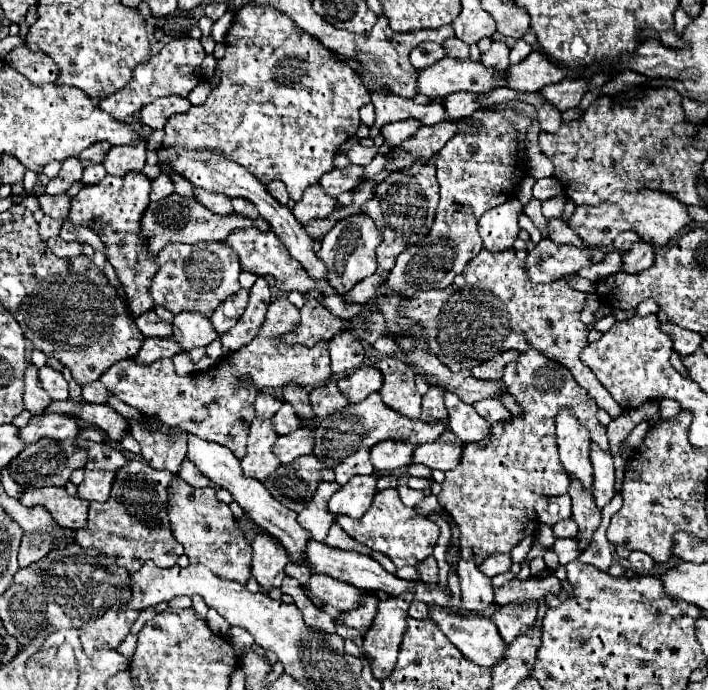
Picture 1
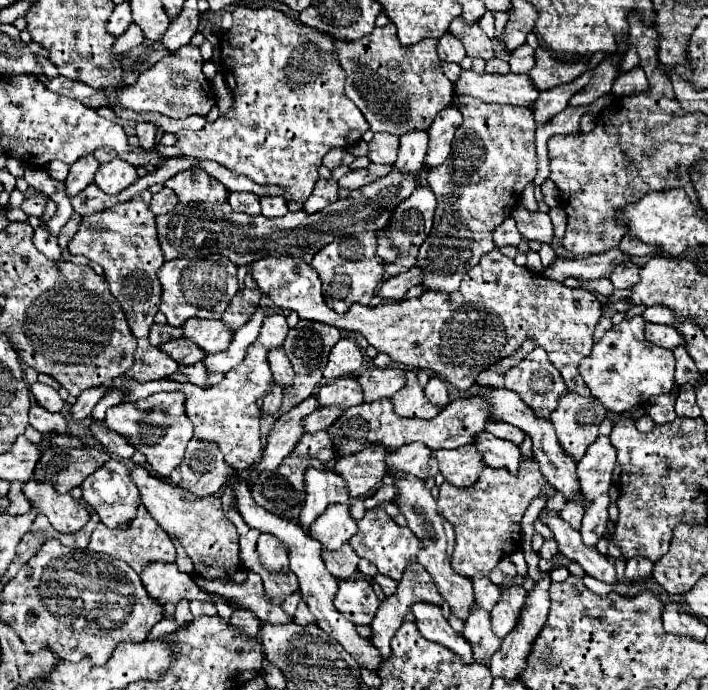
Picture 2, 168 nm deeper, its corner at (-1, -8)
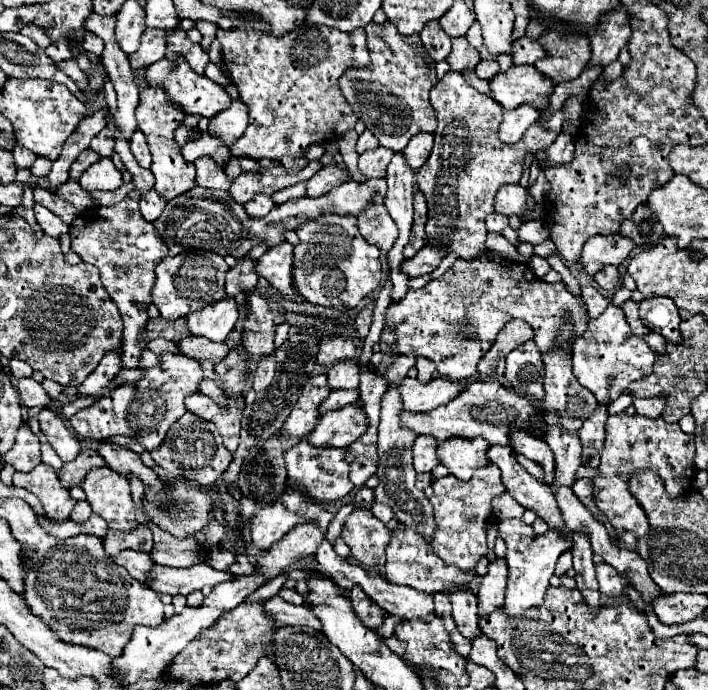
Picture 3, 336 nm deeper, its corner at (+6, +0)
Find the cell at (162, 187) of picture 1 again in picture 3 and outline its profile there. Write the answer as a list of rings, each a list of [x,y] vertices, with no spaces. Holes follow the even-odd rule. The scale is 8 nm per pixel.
[[[151,189],[149,193],[145,193],[145,195],[141,197],[139,205],[141,205],[141,215],[143,215],[147,221],[155,221],[155,219],[163,213],[167,201],[165,201],[163,195],[159,195],[159,193],[155,193],[155,189]]]

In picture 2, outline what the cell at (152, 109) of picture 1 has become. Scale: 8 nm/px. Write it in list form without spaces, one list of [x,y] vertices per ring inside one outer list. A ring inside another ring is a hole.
[[[138,123],[136,135],[140,139],[142,149],[154,149],[156,147],[156,125],[154,123]]]

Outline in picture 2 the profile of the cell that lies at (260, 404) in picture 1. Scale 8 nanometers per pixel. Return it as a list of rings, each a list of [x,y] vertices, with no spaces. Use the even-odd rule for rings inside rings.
[[[272,385],[270,387],[270,393],[264,395],[264,405],[262,405],[262,411],[264,413],[276,413],[278,407],[282,403],[282,389],[278,389],[278,385]]]

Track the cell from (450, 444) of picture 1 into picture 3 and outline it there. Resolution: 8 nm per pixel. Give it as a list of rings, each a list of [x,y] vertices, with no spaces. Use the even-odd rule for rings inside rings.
[[[447,439],[437,447],[437,455],[441,465],[449,469],[451,475],[455,475],[461,481],[469,481],[475,473],[475,469],[487,465],[487,449],[489,441],[485,439]]]

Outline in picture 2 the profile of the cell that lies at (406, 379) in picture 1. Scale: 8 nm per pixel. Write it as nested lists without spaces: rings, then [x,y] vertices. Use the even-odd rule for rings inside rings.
[[[406,371],[406,387],[400,389],[398,393],[394,393],[392,403],[394,403],[396,413],[402,417],[432,419],[440,413],[440,409],[436,405],[430,405],[430,401],[426,401],[424,389],[420,387],[414,371]]]

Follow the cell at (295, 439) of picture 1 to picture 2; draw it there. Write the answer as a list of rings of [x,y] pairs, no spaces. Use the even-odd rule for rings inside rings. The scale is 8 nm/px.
[[[318,431],[318,433],[308,433],[300,439],[298,447],[294,449],[296,455],[304,457],[304,455],[310,455],[310,457],[316,457],[320,459],[322,463],[326,461],[332,461],[336,455],[334,455],[334,443],[330,441],[330,433],[328,431]]]

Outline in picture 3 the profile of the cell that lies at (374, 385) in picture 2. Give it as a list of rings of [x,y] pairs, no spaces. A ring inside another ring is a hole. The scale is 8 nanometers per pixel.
[[[415,353],[400,354],[400,359],[385,371],[385,373],[377,373],[375,369],[369,369],[371,373],[375,375],[383,375],[383,379],[389,383],[389,385],[397,385],[411,367],[415,365]]]

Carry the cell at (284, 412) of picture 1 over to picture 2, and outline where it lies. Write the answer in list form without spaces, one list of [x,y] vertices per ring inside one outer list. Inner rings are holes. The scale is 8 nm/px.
[[[320,407],[318,411],[310,413],[304,419],[304,429],[306,429],[306,433],[316,433],[316,431],[328,429],[342,413],[344,413],[344,409],[338,409],[338,407]]]

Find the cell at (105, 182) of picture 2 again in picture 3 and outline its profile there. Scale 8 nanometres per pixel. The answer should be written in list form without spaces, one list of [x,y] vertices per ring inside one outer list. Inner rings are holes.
[[[101,157],[81,175],[79,183],[87,191],[115,191],[123,185],[123,177],[109,157]]]

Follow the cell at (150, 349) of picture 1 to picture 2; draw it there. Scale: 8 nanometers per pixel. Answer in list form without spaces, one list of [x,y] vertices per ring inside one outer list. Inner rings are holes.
[[[186,339],[168,341],[168,343],[160,345],[160,349],[164,353],[168,353],[174,361],[186,363],[186,365],[194,365],[206,357],[206,353],[202,353],[202,349],[198,349],[198,345],[194,345],[192,341],[186,341]]]

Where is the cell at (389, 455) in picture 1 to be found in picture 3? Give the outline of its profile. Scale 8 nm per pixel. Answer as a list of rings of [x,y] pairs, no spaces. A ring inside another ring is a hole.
[[[419,435],[413,443],[413,467],[417,473],[429,473],[439,465],[439,457],[435,453],[437,441],[427,435]]]

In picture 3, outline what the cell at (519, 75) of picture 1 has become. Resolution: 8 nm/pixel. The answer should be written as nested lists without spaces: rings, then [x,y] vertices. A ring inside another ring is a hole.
[[[551,29],[539,37],[539,43],[547,51],[547,57],[539,59],[535,69],[549,77],[553,83],[563,83],[579,77],[591,57],[587,35]]]

